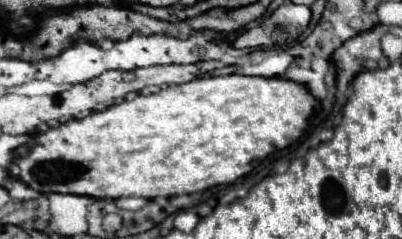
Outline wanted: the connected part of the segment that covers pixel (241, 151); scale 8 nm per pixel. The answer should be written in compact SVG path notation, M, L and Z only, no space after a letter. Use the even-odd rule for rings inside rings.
M227 74L227 76L207 76L207 78L197 78L185 84L179 84L175 88L163 88L157 94L149 96L137 96L135 100L125 100L121 104L109 106L101 112L95 112L83 120L69 120L57 128L49 128L45 132L39 132L29 144L17 148L17 164L21 168L21 180L29 184L31 188L39 192L67 192L67 194L83 194L83 196L93 196L99 200L111 198L123 198L123 196L143 196L143 198L159 198L159 196L179 196L179 194L193 194L193 192L203 192L213 186L221 184L233 184L237 178L249 174L261 160L265 160L269 154L275 150L283 150L297 142L307 126L309 118L313 114L321 112L319 100L309 92L305 84L287 80L287 78L261 78L261 76L243 76L243 74Z

